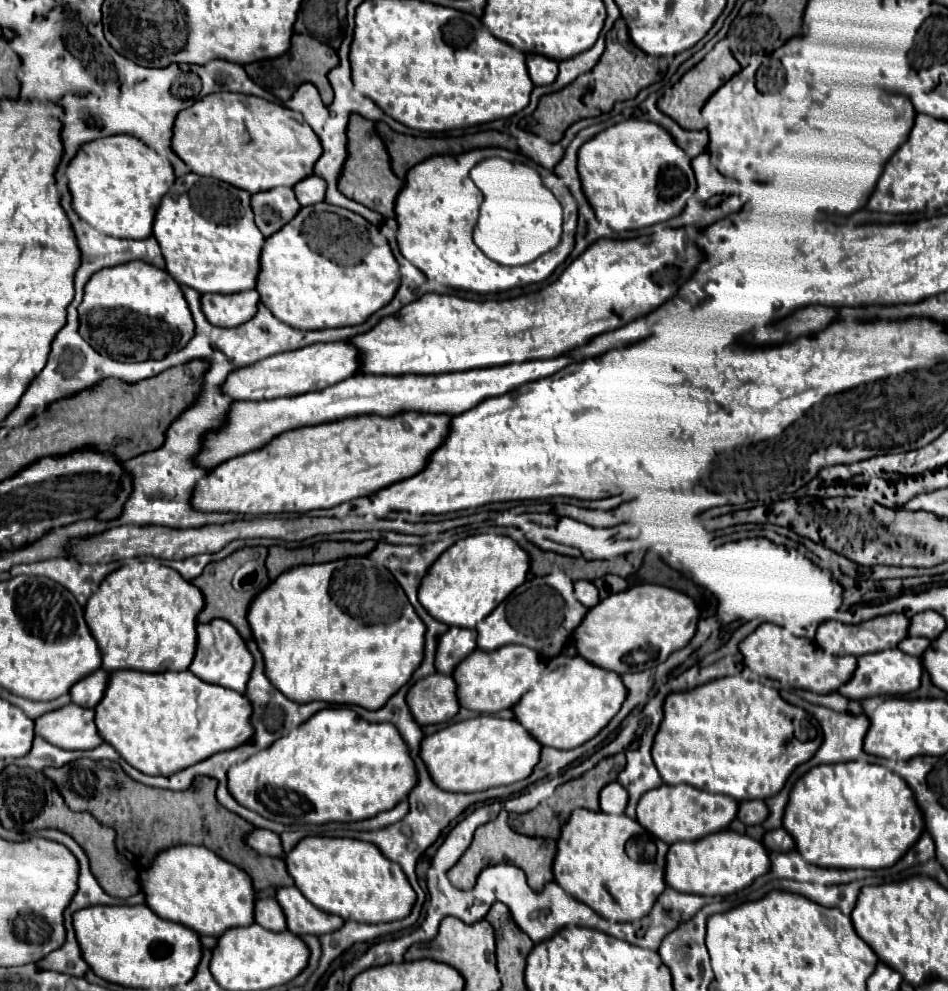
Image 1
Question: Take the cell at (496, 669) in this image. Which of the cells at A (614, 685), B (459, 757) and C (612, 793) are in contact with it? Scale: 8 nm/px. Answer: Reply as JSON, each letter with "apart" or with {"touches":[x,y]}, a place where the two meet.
{"A":{"touches":[532,687]},"B":{"touches":[488,713]},"C":"apart"}

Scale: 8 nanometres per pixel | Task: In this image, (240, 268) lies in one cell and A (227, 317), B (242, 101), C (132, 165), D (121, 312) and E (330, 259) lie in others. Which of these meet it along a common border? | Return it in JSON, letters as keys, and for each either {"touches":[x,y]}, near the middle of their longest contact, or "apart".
{"A":{"touches":[227,293]},"B":{"touches":[221,181]},"C":{"touches":[158,206]},"D":{"touches":[170,275]},"E":{"touches":[258,263]}}

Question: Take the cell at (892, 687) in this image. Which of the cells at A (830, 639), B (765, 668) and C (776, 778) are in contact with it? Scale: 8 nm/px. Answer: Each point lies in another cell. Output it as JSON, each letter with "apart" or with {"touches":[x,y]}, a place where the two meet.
{"A":{"touches":[877,652]},"B":{"touches":[850,677]},"C":"apart"}

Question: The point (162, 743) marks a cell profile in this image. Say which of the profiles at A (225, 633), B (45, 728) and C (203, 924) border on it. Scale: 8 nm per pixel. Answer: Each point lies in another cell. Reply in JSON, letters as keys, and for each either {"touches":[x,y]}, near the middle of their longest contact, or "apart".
{"A":{"touches":[215,684]},"B":{"touches":[97,728]},"C":"apart"}

